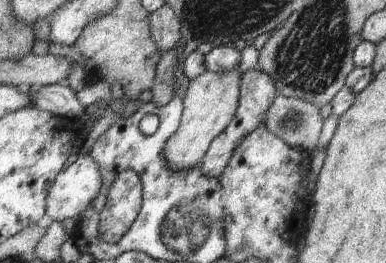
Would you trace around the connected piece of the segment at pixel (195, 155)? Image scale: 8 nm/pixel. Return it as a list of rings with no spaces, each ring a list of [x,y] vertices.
[[[239,65],[230,71],[212,73],[206,70],[196,79],[190,80],[183,95],[183,112],[179,129],[166,142],[163,156],[173,172],[192,169],[200,165],[211,141],[220,135],[232,121],[239,102],[241,71]]]

